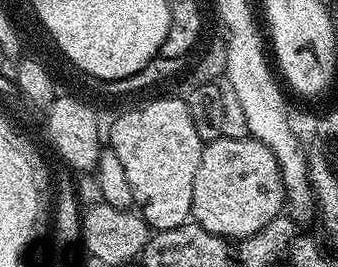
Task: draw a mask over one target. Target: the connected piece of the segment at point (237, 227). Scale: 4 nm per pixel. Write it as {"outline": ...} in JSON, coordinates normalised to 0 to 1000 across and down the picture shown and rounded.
{"outline":[[[746,513],[731,521],[651,517],[604,539],[589,588],[589,633],[577,633],[577,693],[565,708],[568,831],[583,835],[612,873],[636,873],[669,903],[710,903],[743,873],[757,873],[790,843],[790,828],[822,816],[834,801],[831,772],[846,772],[843,697],[825,633],[825,603],[814,603],[814,573]]]}

